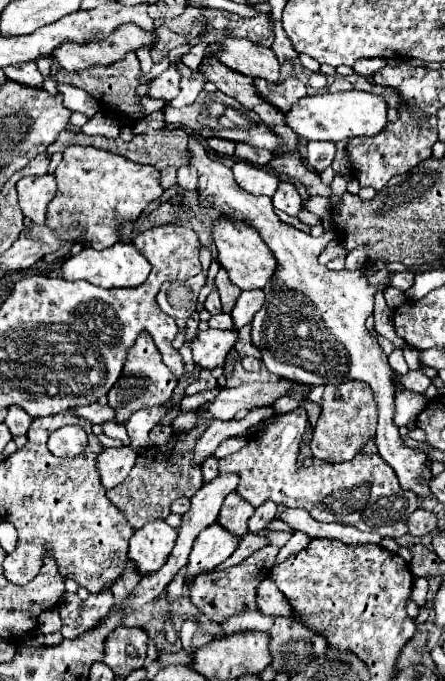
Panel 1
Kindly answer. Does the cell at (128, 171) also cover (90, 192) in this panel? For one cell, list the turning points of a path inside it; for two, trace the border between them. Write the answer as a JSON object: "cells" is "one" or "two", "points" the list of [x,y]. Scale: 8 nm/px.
{"cells":"one","points":[[107,182]]}

